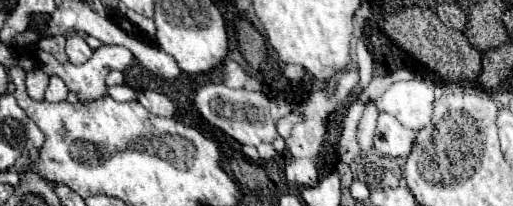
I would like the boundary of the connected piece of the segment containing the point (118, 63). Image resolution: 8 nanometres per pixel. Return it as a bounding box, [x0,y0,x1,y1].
[40,45,132,103]

